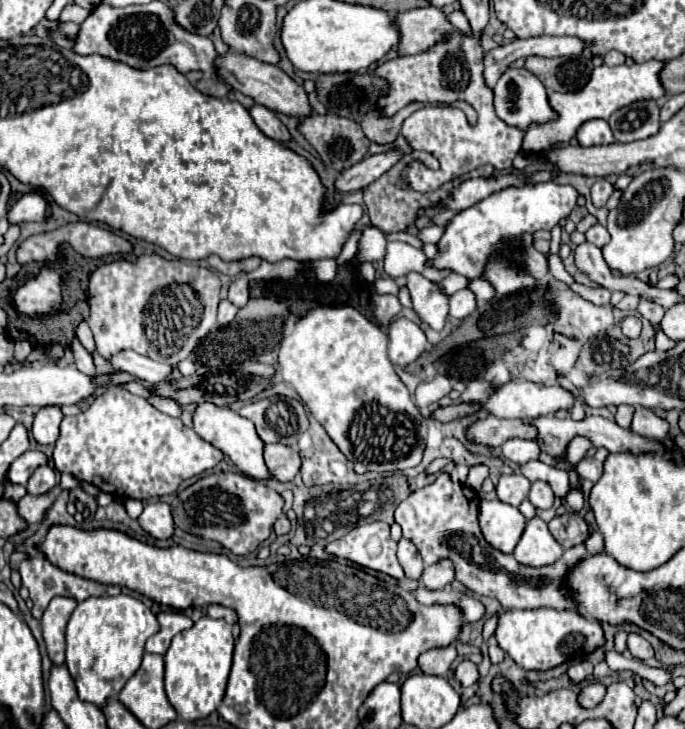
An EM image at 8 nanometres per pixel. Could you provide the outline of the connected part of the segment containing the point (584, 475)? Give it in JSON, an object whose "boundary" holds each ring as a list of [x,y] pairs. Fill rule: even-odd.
{"boundary":[[[597,449],[597,453],[593,457],[585,457],[581,459],[581,463],[577,465],[577,473],[581,479],[589,479],[589,481],[599,481],[601,473],[603,473],[603,465],[605,465],[605,457],[609,455],[607,449]]]}

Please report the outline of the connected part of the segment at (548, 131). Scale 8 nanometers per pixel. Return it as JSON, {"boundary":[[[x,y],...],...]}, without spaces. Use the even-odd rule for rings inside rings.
{"boundary":[[[651,59],[645,63],[633,63],[633,65],[617,65],[617,67],[609,67],[609,65],[601,65],[595,67],[589,83],[577,91],[577,93],[553,93],[549,97],[553,109],[559,113],[557,121],[549,121],[545,125],[531,125],[529,131],[523,137],[523,151],[515,157],[513,161],[513,169],[521,171],[523,167],[527,167],[529,163],[533,163],[537,159],[537,155],[557,143],[569,143],[579,125],[589,121],[589,119],[609,119],[611,113],[615,113],[617,109],[623,109],[627,105],[631,105],[633,101],[657,101],[663,95],[667,95],[665,87],[661,85],[659,73],[663,69],[663,61]],[[525,151],[533,153],[531,157],[525,157]]]}

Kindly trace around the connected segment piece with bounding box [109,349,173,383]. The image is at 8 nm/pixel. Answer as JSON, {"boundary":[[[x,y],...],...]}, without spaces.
{"boundary":[[[131,349],[127,351],[121,351],[121,353],[115,353],[109,361],[115,369],[121,369],[121,371],[127,371],[147,383],[157,383],[157,381],[163,381],[167,379],[167,375],[171,373],[171,365],[165,365],[165,363],[159,363],[159,361],[153,361],[149,357],[143,357],[139,353],[133,353]]]}

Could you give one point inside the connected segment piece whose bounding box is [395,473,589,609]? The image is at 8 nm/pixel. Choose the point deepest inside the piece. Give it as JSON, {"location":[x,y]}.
{"location":[441,519]}

